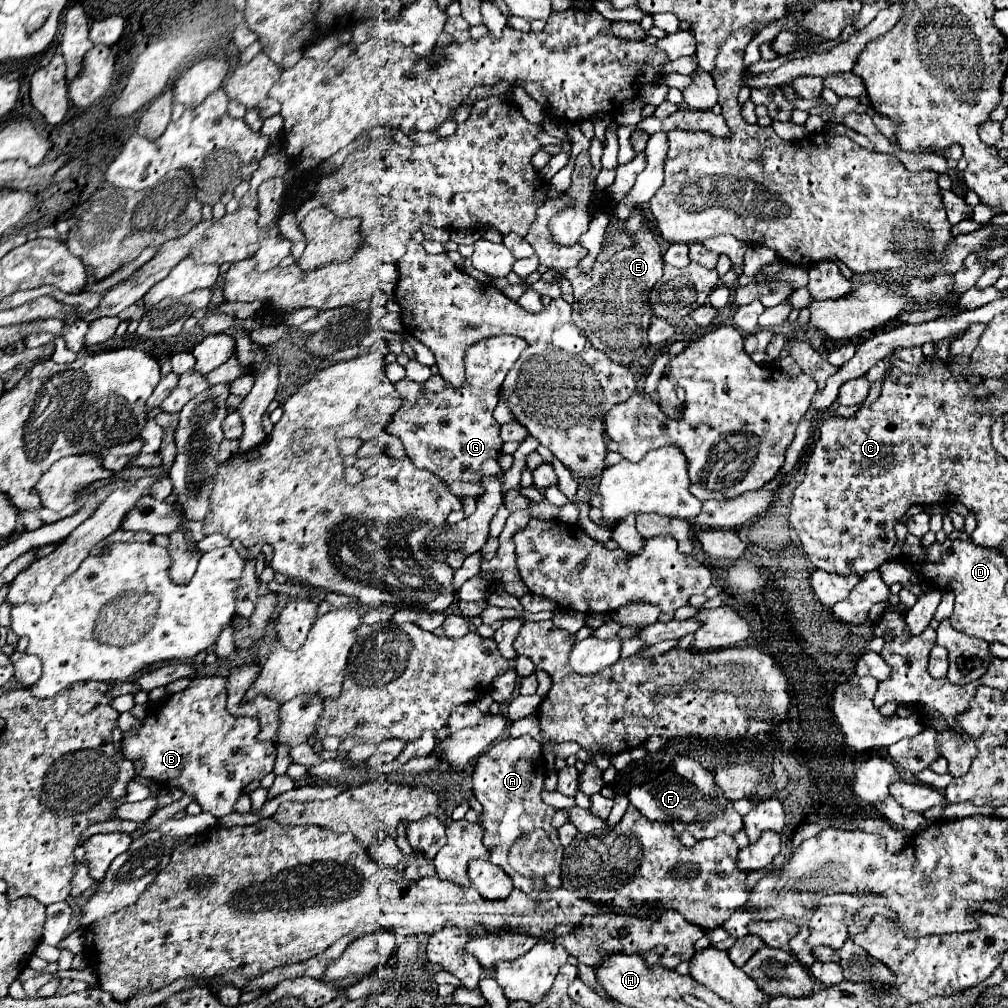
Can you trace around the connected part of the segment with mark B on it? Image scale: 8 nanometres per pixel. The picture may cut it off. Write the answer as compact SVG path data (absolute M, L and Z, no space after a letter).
M196 677L184 691L178 691L174 695L168 697L168 701L164 705L158 707L158 711L150 713L142 727L132 731L124 741L122 741L122 749L124 749L124 757L128 757L130 761L136 761L136 759L142 759L144 761L144 777L152 777L152 781L156 783L162 783L162 785L168 785L168 787L176 787L176 789L182 789L186 795L194 795L196 801L200 803L202 811L208 811L212 813L216 819L224 817L224 815L230 815L234 813L234 803L238 801L242 789L254 781L254 779L262 779L264 775L268 775L274 767L274 759L276 759L276 745L274 743L268 743L268 741L258 741L258 733L260 733L260 725L256 719L252 717L234 717L226 711L226 679L224 677Z

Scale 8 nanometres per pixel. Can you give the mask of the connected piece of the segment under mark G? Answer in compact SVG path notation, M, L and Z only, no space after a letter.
M496 335L470 345L464 353L466 381L458 389L446 383L440 375L432 375L424 383L416 383L408 377L396 383L396 391L402 395L402 407L400 413L396 413L396 421L392 421L386 427L386 433L396 435L404 443L406 455L414 461L416 467L436 473L440 479L446 481L450 491L458 497L478 497L484 493L484 487L480 485L484 477L504 475L504 469L498 465L498 455L502 453L500 425L492 417L492 411L496 409L500 387L506 373L510 371L510 367L516 363L516 359L524 349L526 349L526 341L520 341L520 337L512 337L512 335Z

